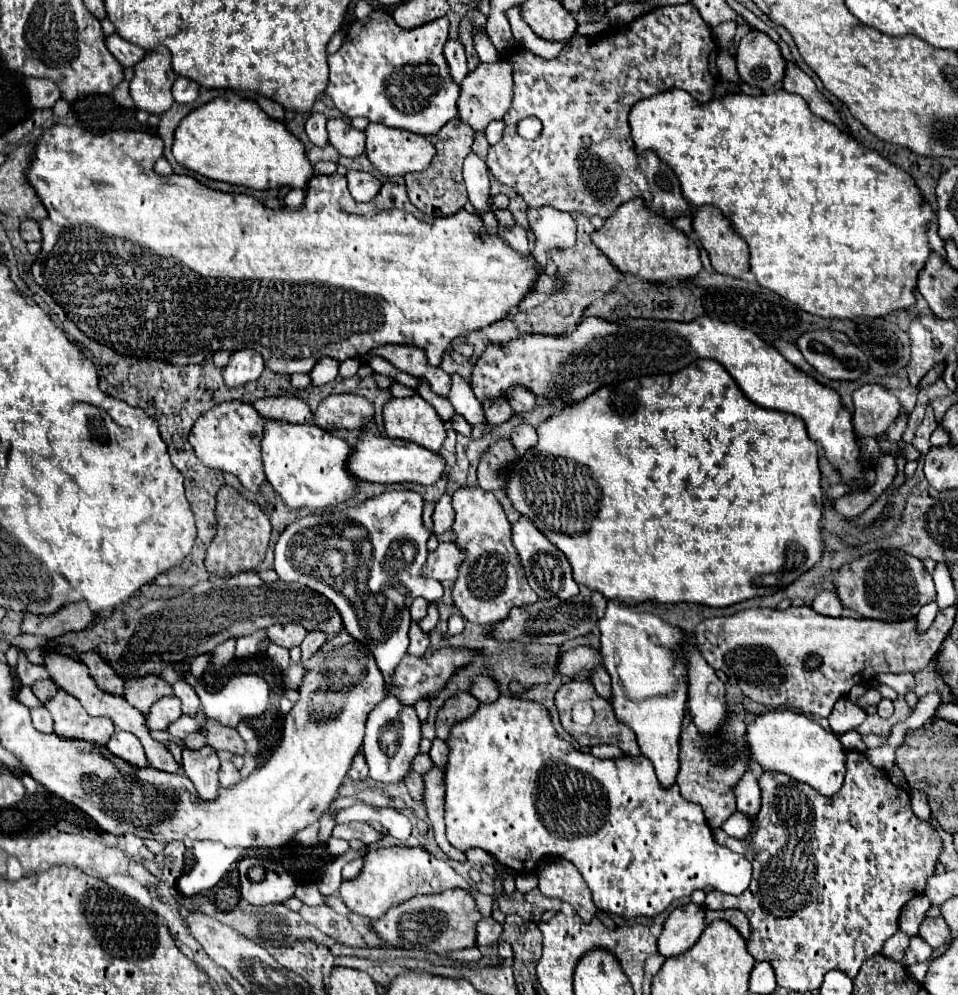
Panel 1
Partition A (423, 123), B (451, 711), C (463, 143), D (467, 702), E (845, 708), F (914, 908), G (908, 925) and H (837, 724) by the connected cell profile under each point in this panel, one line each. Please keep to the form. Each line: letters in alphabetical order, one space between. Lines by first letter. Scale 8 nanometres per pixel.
A
B D
C
E H
F G

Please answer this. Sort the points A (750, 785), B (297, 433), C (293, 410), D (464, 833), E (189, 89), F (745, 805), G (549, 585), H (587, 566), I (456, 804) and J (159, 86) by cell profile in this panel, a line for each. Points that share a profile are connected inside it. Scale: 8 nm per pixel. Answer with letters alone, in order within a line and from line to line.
A F
B
C
D I
E
G
H
J

